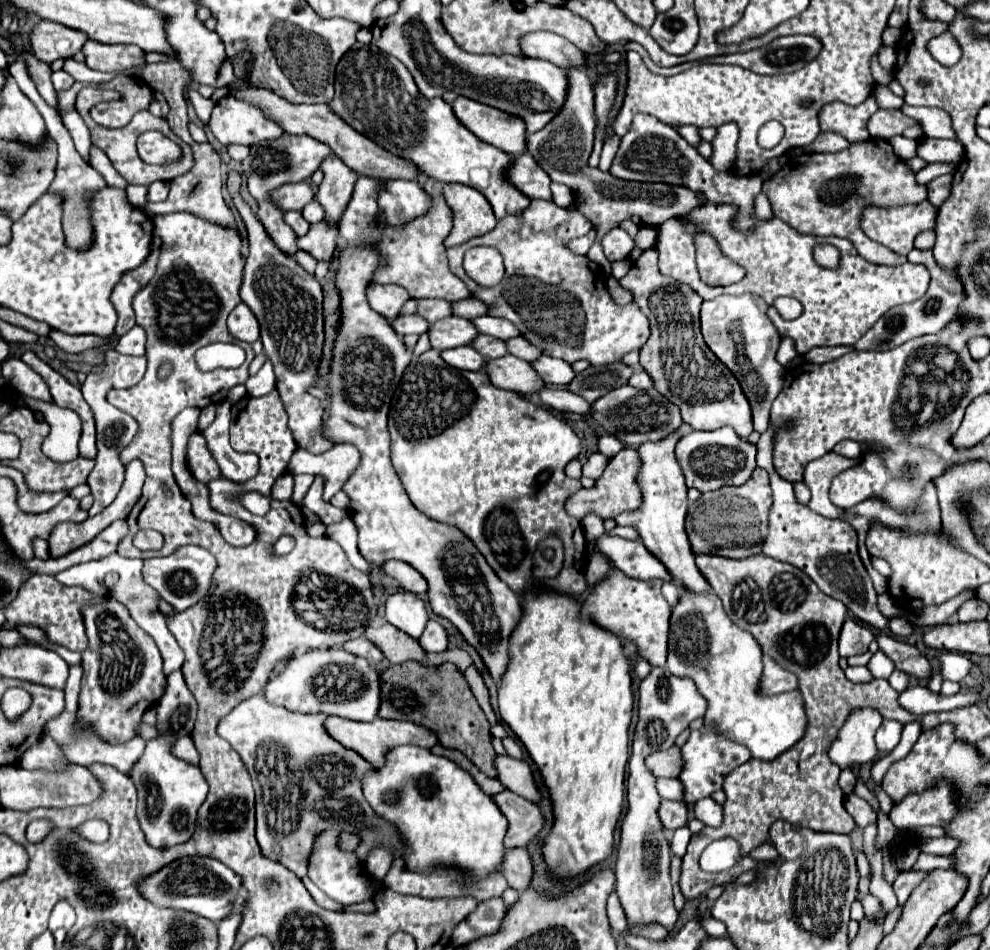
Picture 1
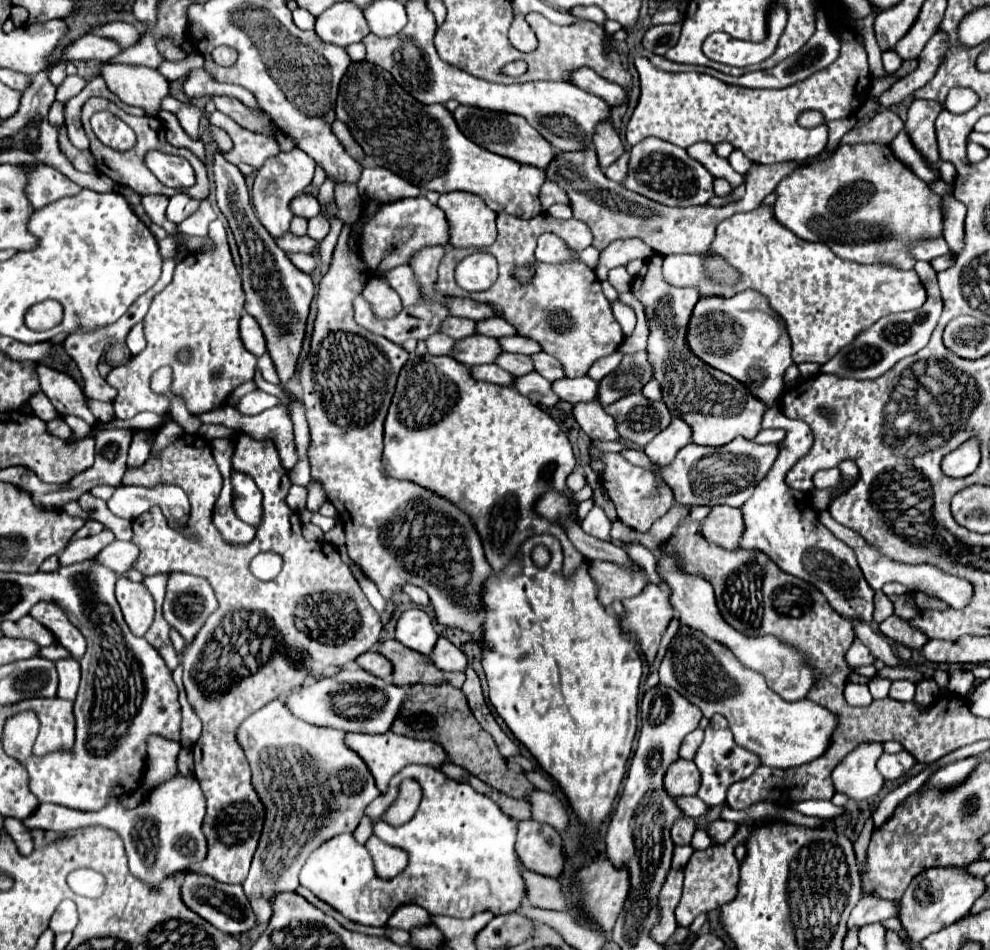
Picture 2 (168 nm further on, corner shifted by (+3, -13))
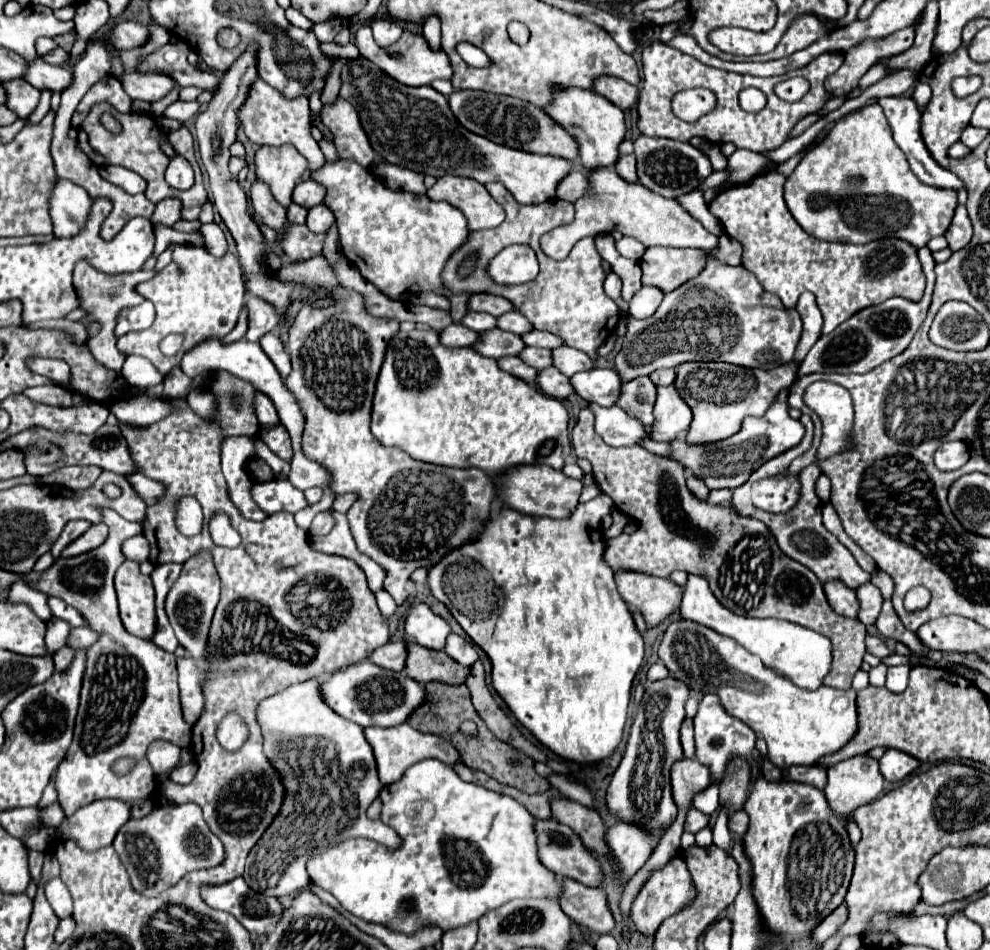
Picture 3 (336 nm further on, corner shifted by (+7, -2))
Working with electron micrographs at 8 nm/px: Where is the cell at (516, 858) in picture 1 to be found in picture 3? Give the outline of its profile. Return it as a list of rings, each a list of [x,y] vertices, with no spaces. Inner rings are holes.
[[[564,878],[556,902],[560,902],[568,918],[596,934],[608,934],[614,928],[614,918],[606,906],[606,894],[598,888],[588,888],[576,880]]]

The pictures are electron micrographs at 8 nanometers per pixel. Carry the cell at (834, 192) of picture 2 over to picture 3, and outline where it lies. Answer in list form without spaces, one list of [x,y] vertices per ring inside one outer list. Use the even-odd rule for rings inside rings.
[[[880,104],[864,106],[834,124],[826,140],[810,150],[796,170],[786,178],[784,200],[794,216],[794,220],[814,238],[830,242],[850,242],[866,244],[874,238],[902,238],[914,248],[922,248],[930,238],[940,236],[950,226],[954,208],[958,204],[954,190],[942,190],[936,186],[926,186],[914,178],[906,156],[892,140],[892,130],[880,108]]]

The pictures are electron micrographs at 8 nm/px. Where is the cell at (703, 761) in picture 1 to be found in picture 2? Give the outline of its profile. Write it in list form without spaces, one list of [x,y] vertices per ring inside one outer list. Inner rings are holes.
[[[714,715],[708,723],[708,727],[704,729],[704,741],[694,757],[694,763],[698,765],[698,771],[702,775],[702,785],[700,785],[700,791],[698,791],[698,797],[710,805],[710,807],[716,807],[716,805],[722,805],[726,801],[726,791],[732,783],[736,781],[742,781],[742,779],[748,779],[758,767],[760,767],[760,759],[756,753],[740,747],[730,729],[728,729],[728,721],[722,717],[722,715]]]

